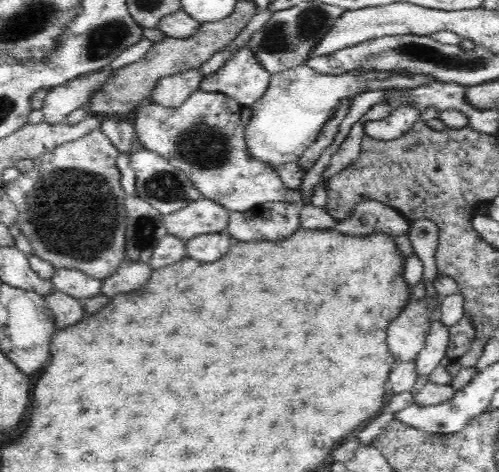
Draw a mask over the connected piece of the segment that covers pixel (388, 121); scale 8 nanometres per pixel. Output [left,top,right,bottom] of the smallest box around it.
[364,105,423,141]

